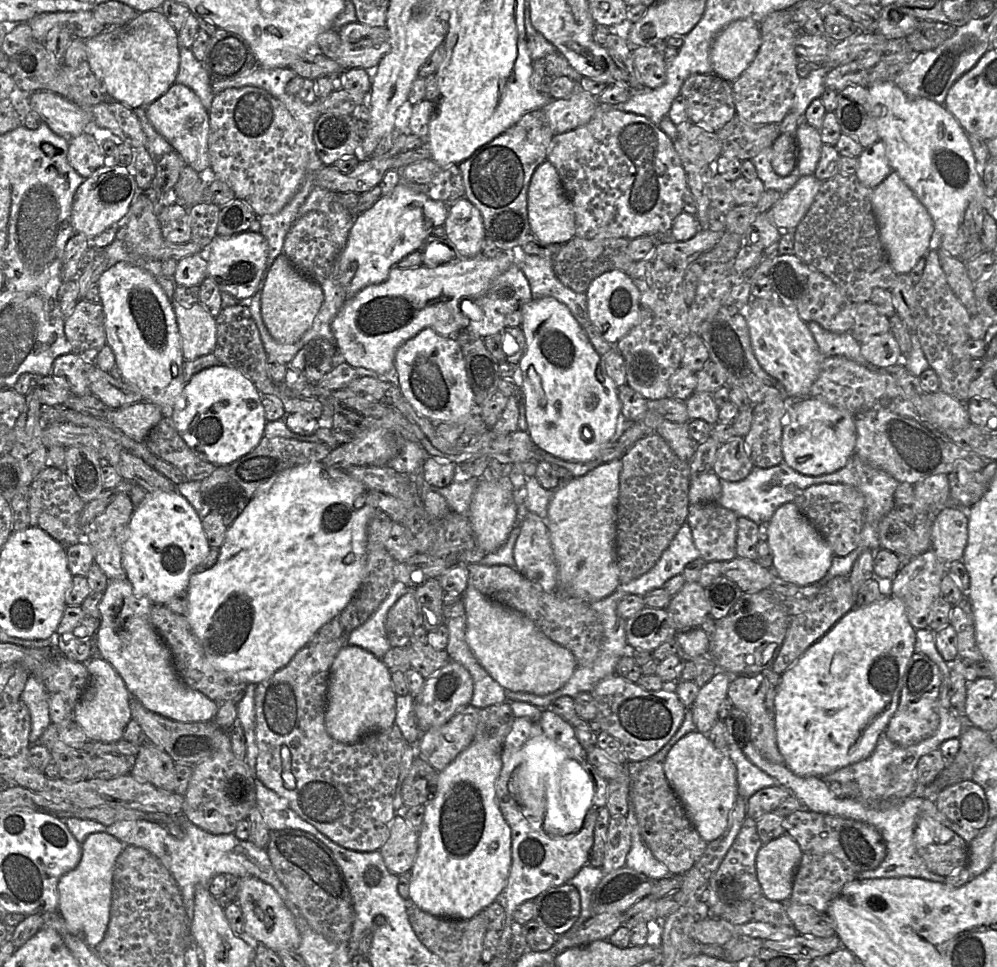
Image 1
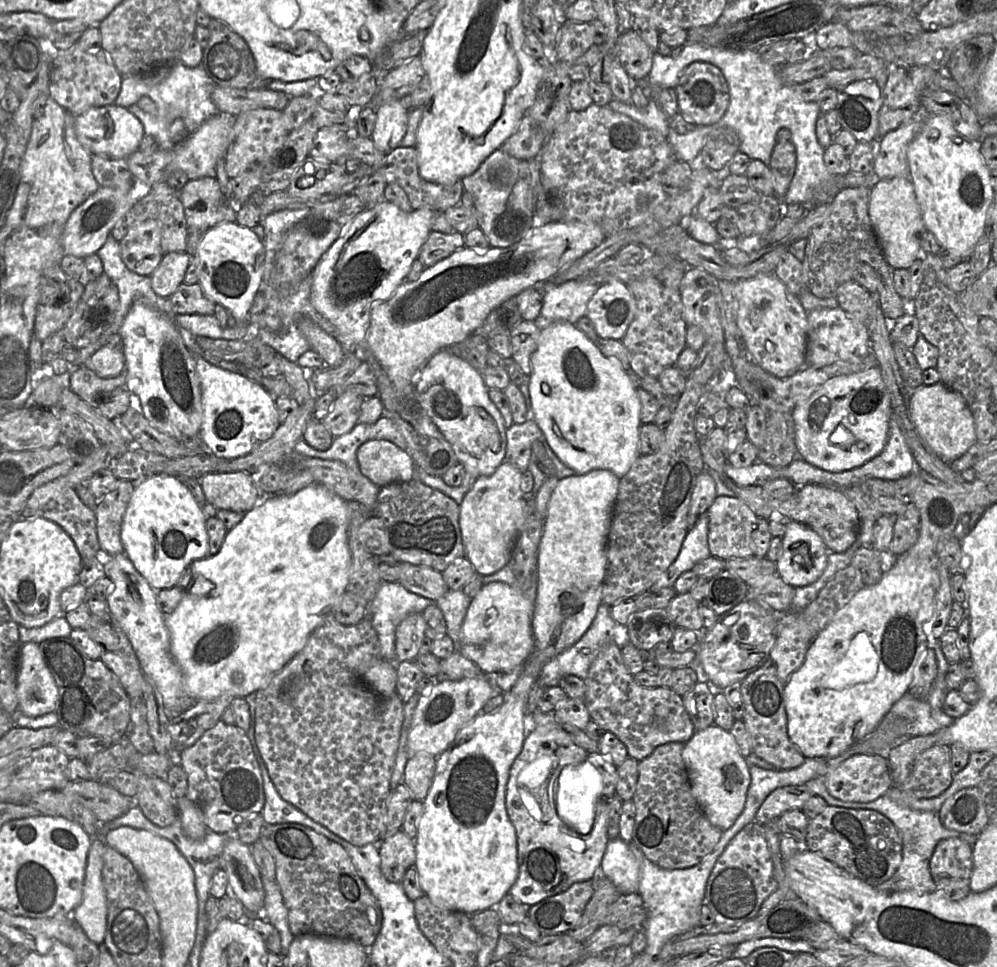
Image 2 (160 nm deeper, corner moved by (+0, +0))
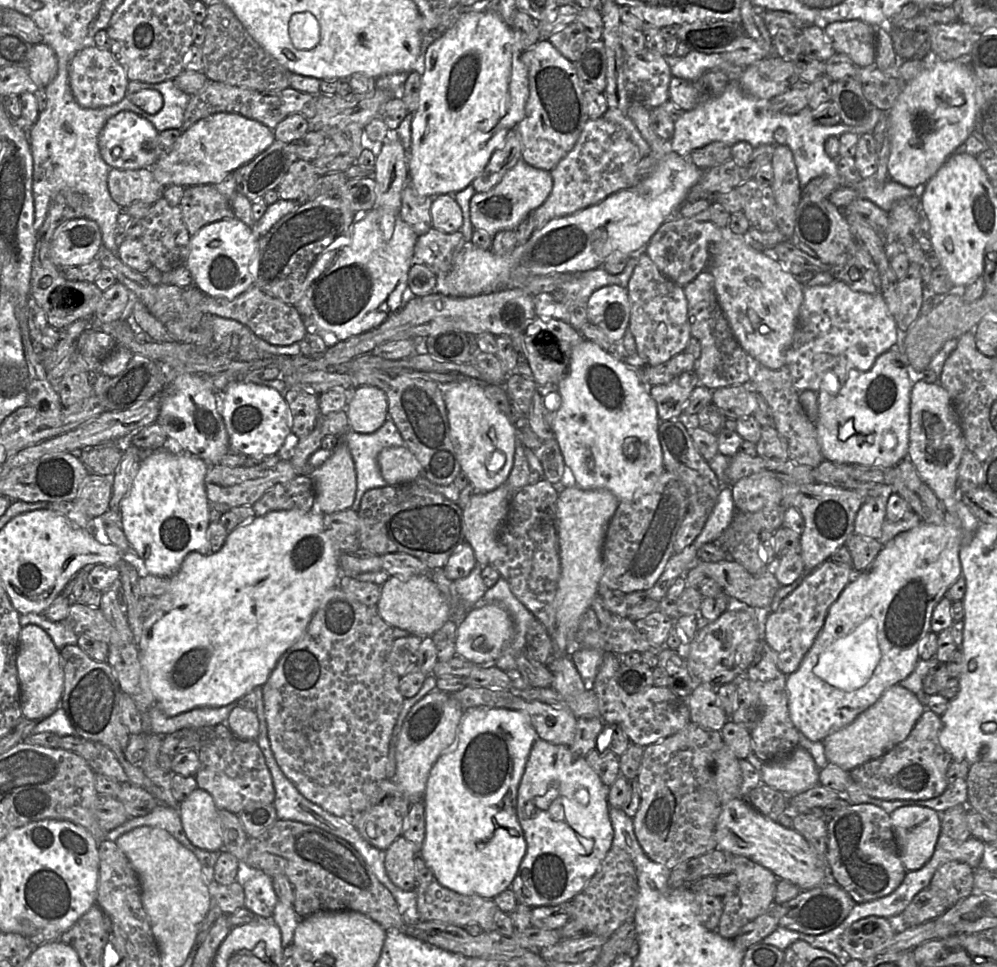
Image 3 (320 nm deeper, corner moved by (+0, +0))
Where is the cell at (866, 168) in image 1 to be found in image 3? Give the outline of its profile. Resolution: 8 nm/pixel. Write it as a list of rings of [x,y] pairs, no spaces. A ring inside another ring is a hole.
[[[932,57],[924,70],[907,82],[888,114],[890,153],[888,176],[908,188],[916,188],[927,181],[947,161],[951,153],[974,131],[977,116],[977,77],[965,60],[942,61]]]

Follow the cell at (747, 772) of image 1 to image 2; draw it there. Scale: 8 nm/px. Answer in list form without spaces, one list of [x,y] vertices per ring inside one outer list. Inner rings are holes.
[[[805,758],[804,763],[799,767],[781,771],[766,770],[753,764],[748,765],[750,785],[744,808],[735,823],[722,833],[714,850],[717,853],[724,851],[736,834],[755,819],[758,809],[772,791],[786,786],[803,785],[807,781],[819,777],[818,769],[821,764],[825,764],[825,760]]]

